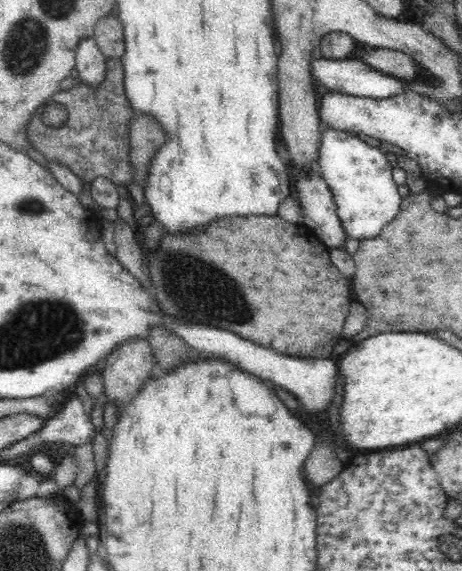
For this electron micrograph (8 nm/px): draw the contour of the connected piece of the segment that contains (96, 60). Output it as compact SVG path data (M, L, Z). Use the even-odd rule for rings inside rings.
M94 37L81 39L76 48L75 59L75 69L79 71L81 81L92 87L98 87L107 74L106 59Z

